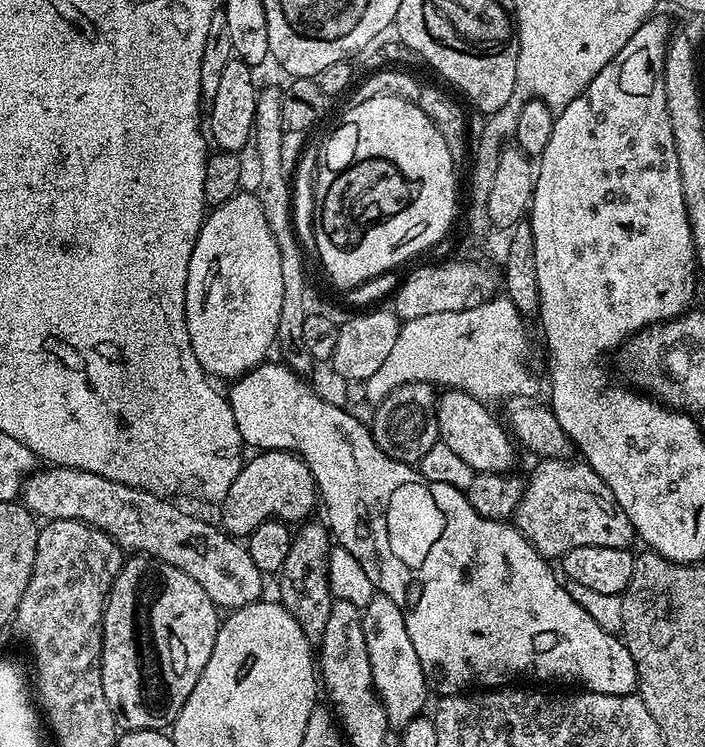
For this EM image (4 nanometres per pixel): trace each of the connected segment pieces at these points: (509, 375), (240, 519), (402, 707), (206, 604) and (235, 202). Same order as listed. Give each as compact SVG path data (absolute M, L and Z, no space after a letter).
M500 294L466 310L422 314L422 318L403 321L390 354L363 385L365 394L379 402L398 385L422 380L469 392L475 400L485 402L531 397L536 380L524 365L524 332L512 314L511 301Z
M260 450L255 453L256 456L252 461L245 463L241 467L238 478L234 478L234 482L230 482L230 490L224 496L220 508L220 520L225 532L230 536L237 538L247 538L252 531L258 526L262 526L262 522L279 518L285 522L293 522L299 518L303 512L308 512L312 508L312 503L317 503L318 487L316 480L312 477L312 472L308 465L300 458L299 455L293 454L288 450Z
M373 595L372 601L363 605L362 615L372 685L376 687L376 694L384 703L384 713L389 725L393 729L401 730L425 711L424 703L430 697L428 679L422 674L422 662L418 662L414 642L410 642L410 634L406 634L406 618L402 618L402 610L398 610L398 606L390 602L390 598Z
M132 554L124 561L120 568L118 578L108 595L108 601L104 604L104 645L102 646L102 658L100 659L100 673L102 674L102 690L106 694L106 702L110 702L112 711L121 721L128 723L129 729L133 728L159 728L167 729L178 718L182 706L186 706L186 698L190 698L190 690L202 678L202 670L206 670L206 662L210 662L210 650L214 650L214 638L218 634L222 620L218 615L216 603L190 578L190 574L182 574L182 570L175 568L173 564L167 564L161 560L154 560L151 556Z
M237 190L229 196L226 202L215 205L205 215L204 225L200 228L200 233L196 235L194 250L190 254L190 266L188 267L188 277L186 278L186 298L184 299L184 321L190 334L190 346L198 358L200 365L204 367L209 377L217 378L221 376L225 382L231 382L237 376L245 376L258 365L265 363L267 354L276 344L276 331L278 322L282 314L282 258L278 254L278 242L274 242L274 234L270 234L270 226L266 222L266 214L260 205L259 195L255 191L243 192Z

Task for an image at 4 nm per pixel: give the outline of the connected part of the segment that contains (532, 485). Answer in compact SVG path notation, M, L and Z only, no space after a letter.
M544 458L539 463L532 477L527 477L522 498L516 503L514 526L539 550L541 556L559 558L578 546L628 548L631 545L631 540L634 540L631 522L620 509L620 503L614 498L610 486L598 478L590 465L586 462L571 464L568 458Z

